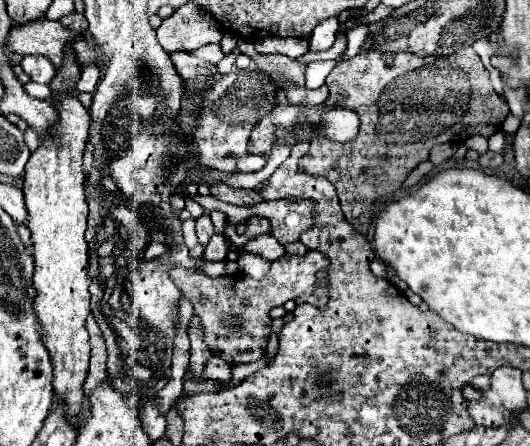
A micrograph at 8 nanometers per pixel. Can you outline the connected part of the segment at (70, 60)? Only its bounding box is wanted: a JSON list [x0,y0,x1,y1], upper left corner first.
[24,51,90,427]

